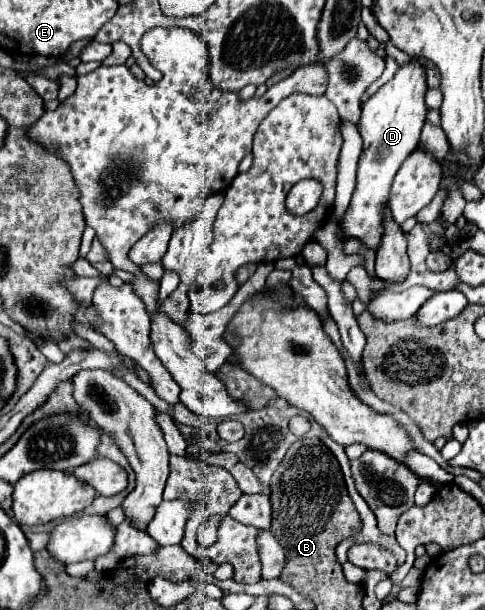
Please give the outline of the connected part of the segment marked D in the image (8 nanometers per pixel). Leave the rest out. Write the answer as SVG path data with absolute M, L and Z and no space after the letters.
M412 58L398 68L390 82L386 82L370 100L364 102L362 118L358 124L364 140L364 150L358 162L356 190L350 208L340 222L344 238L358 236L366 246L376 250L382 234L382 210L388 202L392 180L402 162L416 150L420 140L420 132L428 112L424 102L426 90L426 66Z

